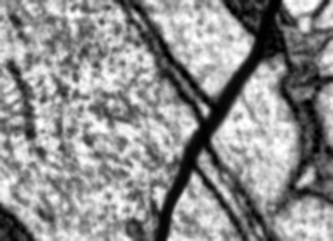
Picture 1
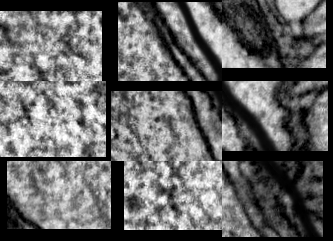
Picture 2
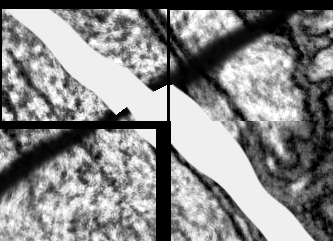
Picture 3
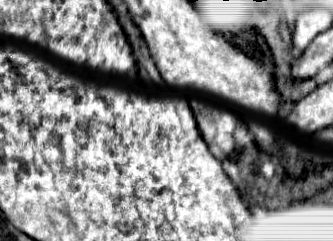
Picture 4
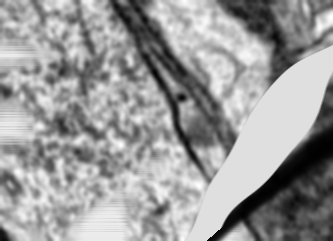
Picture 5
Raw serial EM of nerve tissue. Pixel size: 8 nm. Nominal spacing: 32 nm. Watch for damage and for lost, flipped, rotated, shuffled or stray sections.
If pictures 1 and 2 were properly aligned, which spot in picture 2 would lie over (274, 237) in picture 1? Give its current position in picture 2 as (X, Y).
(290, 227)

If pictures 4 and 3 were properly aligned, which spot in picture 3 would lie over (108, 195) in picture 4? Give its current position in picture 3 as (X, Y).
(65, 211)

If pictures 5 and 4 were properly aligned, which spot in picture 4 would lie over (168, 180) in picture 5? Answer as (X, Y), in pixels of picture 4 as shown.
(172, 160)

